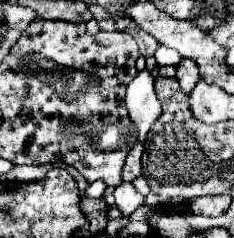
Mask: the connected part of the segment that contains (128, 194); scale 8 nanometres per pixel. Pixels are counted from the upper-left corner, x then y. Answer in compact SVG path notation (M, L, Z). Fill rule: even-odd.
M123 182L123 186L115 188L113 196L115 196L115 202L117 202L119 210L121 210L125 216L129 216L129 214L143 202L143 194L139 194L139 192L133 188L131 182Z

